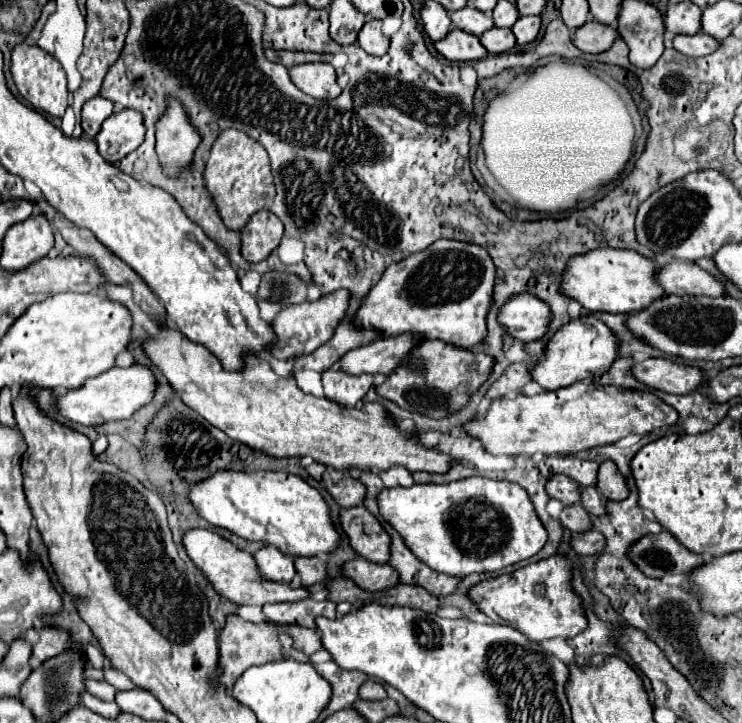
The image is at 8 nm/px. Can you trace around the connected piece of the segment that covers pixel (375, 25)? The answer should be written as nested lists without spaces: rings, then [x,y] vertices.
[[[366,19],[364,27],[358,33],[358,45],[368,53],[368,55],[384,55],[388,51],[388,39],[382,35],[382,21],[378,19]]]

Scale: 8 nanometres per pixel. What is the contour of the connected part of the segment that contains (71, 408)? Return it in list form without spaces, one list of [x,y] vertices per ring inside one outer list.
[[[130,365],[126,369],[110,369],[98,377],[88,379],[80,389],[66,391],[66,395],[60,395],[56,399],[54,407],[68,421],[80,425],[102,425],[106,421],[130,419],[134,411],[152,401],[154,391],[156,391],[156,379],[152,371],[142,365]]]

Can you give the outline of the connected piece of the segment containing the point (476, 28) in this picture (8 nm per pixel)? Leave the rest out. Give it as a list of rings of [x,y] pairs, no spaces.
[[[472,5],[460,9],[460,11],[454,11],[452,13],[452,23],[462,29],[462,31],[468,31],[476,37],[480,37],[484,31],[492,29],[494,27],[494,21],[490,17],[490,13],[482,13],[478,9],[474,9]]]

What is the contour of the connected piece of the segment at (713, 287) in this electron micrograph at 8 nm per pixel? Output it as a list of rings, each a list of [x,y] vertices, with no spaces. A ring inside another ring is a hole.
[[[672,261],[656,271],[656,281],[666,295],[706,295],[724,297],[722,283],[696,263]]]

